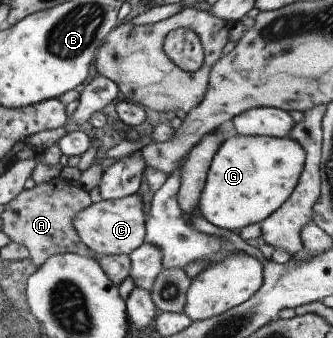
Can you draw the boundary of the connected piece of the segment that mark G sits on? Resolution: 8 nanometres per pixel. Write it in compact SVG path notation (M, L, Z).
M235 135L223 140L207 169L197 211L209 224L234 232L248 224L260 223L293 192L304 156L303 148L288 136Z

